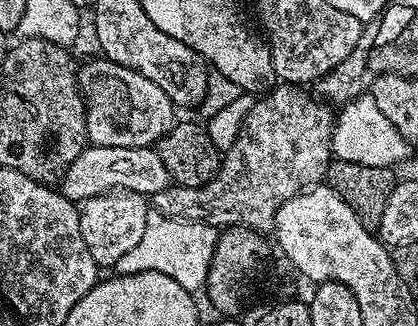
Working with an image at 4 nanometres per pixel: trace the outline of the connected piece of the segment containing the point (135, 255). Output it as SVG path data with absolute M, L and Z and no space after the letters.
M151 210L147 218L147 227L144 228L143 240L139 240L139 244L135 244L131 252L119 256L115 267L116 273L134 274L154 270L163 272L163 276L171 276L175 284L183 284L187 291L204 291L218 237L219 230L216 226L205 222L188 222Z

